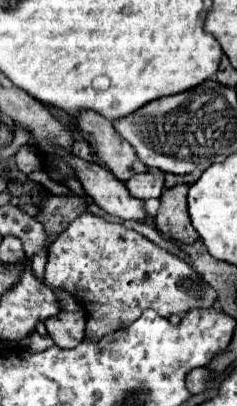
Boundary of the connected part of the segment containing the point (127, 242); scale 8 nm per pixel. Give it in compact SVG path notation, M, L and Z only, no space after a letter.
M90 213L76 217L66 227L66 231L62 231L58 239L50 245L48 263L46 263L46 283L56 289L64 289L72 293L84 303L86 339L100 339L102 335L128 327L146 309L154 309L168 319L170 315L182 315L182 313L186 315L186 311L190 309L210 309L216 303L216 291L204 281L202 275L200 275L200 289L198 289L198 271L190 267L186 261L158 247L144 235L126 229L120 223L110 223L104 217L90 215Z

